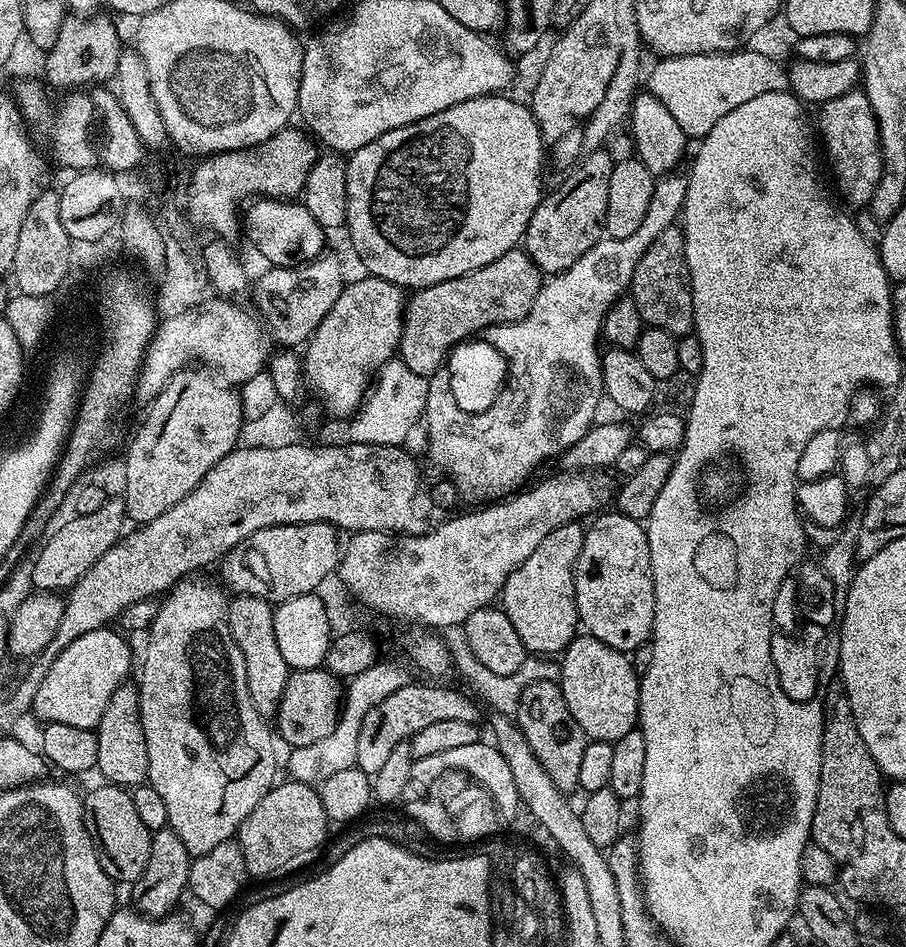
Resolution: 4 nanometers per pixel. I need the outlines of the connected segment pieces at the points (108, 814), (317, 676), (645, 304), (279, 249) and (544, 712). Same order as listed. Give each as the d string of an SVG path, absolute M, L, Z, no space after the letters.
M100 782L97 788L92 788L87 793L83 793L84 801L84 825L92 839L94 850L98 854L98 862L102 870L113 882L119 882L121 885L135 885L136 879L146 870L146 862L150 859L150 842L152 841L152 831L142 823L142 818L134 811L134 798L127 787Z
M323 666L289 671L286 690L282 690L282 702L278 702L274 717L274 728L279 739L281 736L289 749L306 748L321 741L334 730L344 696L341 677Z
M673 226L662 230L662 234L658 234L658 238L650 242L646 254L642 254L638 266L634 266L630 298L634 306L638 306L638 314L647 327L666 330L677 338L687 336L693 331L696 319L692 301L692 279L684 253L683 227Z
M256 198L243 209L242 232L265 256L269 265L277 268L292 268L295 264L306 264L325 251L325 229L314 222L310 210L302 202L288 198Z
M535 681L522 690L520 704L516 708L514 719L526 742L530 742L530 750L534 750L534 758L542 762L546 774L550 774L554 786L565 794L575 793L580 787L578 769L582 763L582 750L590 742L585 736L582 726L574 722L574 714L566 706L566 698L562 694L557 681Z

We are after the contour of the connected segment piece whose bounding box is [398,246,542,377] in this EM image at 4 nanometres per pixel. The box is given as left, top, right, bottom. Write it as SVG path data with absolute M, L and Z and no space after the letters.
M517 246L502 254L502 258L494 258L490 266L482 266L470 274L462 274L458 278L450 278L446 282L413 291L406 300L398 358L414 370L415 374L425 377L434 375L439 368L445 367L450 351L457 344L473 339L495 324L513 324L526 318L526 314L530 314L530 306L534 306L534 298L538 298L541 283L542 271L524 248Z

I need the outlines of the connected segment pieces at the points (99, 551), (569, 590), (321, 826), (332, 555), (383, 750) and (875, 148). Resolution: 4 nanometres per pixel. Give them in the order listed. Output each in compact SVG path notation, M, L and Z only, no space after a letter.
M105 498L102 506L94 510L94 514L82 514L71 519L60 529L57 527L39 545L40 553L32 564L33 585L31 587L33 589L60 594L73 588L78 578L82 578L82 574L86 574L86 570L90 570L90 566L94 566L94 562L98 562L102 554L106 554L106 550L110 550L122 539L122 533L125 531L124 524L126 525L123 499Z
M580 522L558 526L558 530L546 534L546 539L536 547L534 554L530 554L530 558L506 578L498 600L518 638L522 638L525 653L555 657L563 653L578 634L576 563L582 554L585 531L585 525Z
M291 778L285 780L285 784L273 784L266 798L250 810L246 822L238 829L248 875L260 882L288 878L291 872L306 867L316 855L317 859L325 851L330 839L330 821L319 791L311 783Z
M304 523L279 524L256 531L250 538L243 540L221 561L223 585L235 595L262 597L271 604L277 604L290 598L304 596L317 591L319 585L339 567L339 533L332 524Z
M415 682L405 684L366 714L358 735L355 767L369 774L376 773L385 765L394 746L404 741L411 741L414 733L432 725L433 722L477 723L477 701L471 695L463 696L454 688L442 688L438 682L424 683L428 684L415 684Z
M863 90L847 92L819 105L818 112L820 112L818 136L822 141L822 152L823 155L824 152L828 155L828 160L832 163L832 176L836 179L841 194L852 204L867 205L882 174L880 135L868 95Z

